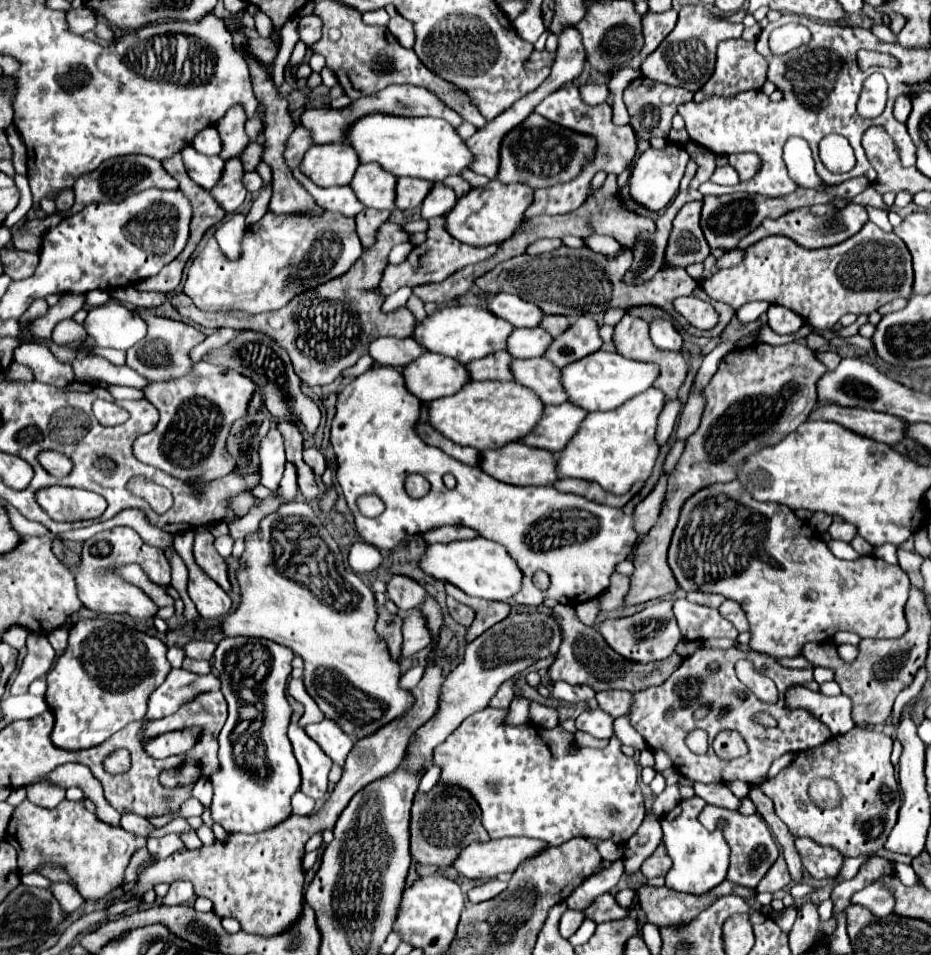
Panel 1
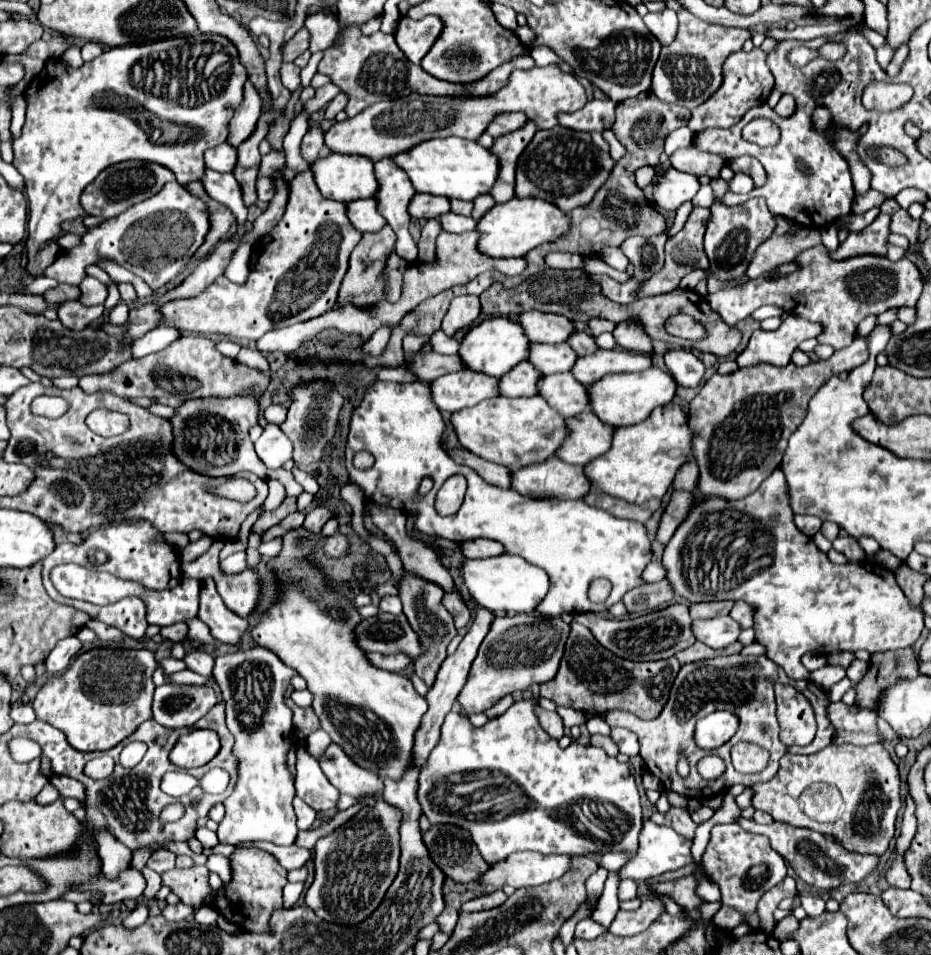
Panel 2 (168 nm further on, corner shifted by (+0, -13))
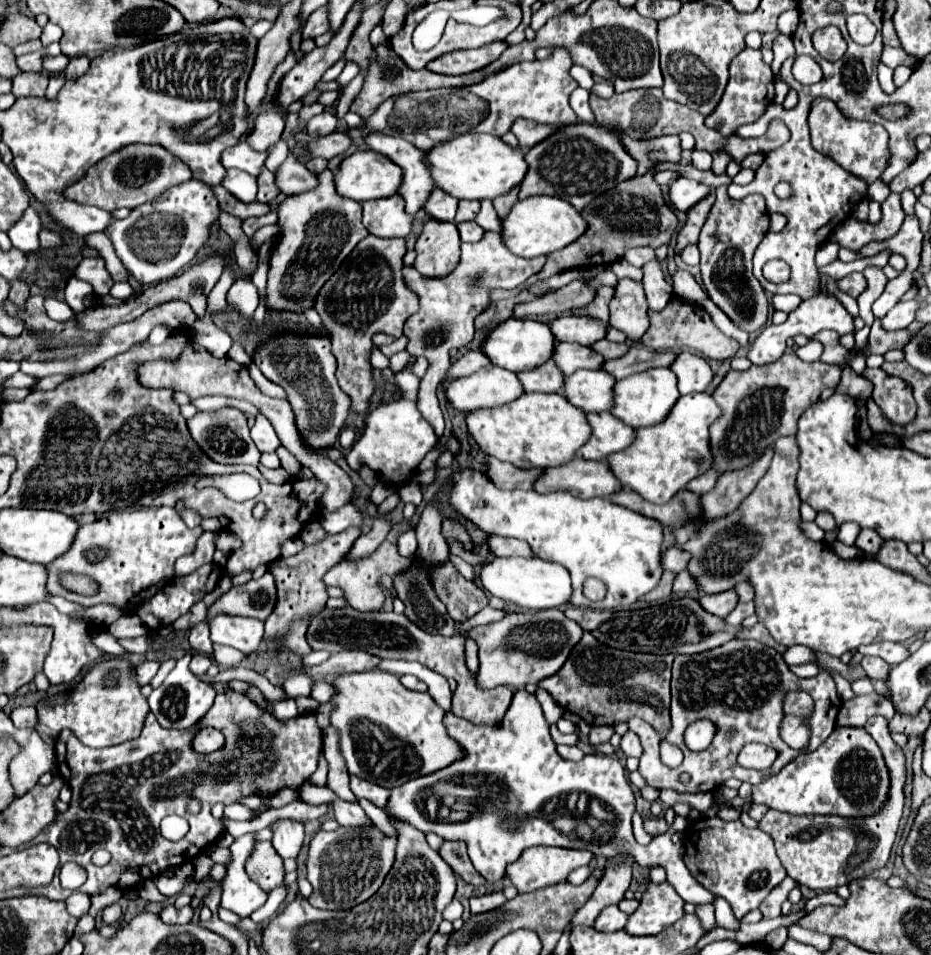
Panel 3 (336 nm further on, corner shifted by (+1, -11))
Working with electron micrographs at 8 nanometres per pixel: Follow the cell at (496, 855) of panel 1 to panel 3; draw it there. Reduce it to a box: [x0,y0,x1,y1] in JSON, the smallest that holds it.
[506,847,590,893]

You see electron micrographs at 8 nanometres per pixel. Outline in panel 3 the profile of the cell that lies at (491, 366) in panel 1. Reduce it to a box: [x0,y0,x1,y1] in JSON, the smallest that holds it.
[518,361,564,393]

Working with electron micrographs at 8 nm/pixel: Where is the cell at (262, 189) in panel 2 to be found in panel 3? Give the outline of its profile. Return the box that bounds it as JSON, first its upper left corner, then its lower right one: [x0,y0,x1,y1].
[274,153,316,195]

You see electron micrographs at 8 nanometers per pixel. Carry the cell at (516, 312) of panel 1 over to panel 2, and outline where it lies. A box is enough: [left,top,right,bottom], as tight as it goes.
[519,311,575,343]

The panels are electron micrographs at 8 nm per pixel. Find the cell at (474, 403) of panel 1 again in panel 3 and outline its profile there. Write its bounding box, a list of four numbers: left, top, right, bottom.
[466,393,592,469]

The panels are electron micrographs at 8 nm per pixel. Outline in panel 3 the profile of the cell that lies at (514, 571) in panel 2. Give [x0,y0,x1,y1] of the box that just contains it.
[480,557,572,609]

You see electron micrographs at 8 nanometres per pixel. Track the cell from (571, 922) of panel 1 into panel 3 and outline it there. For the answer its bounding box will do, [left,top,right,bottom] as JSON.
[592,905,628,933]

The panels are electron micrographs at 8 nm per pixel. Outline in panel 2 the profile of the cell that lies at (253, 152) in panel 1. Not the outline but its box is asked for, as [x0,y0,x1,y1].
[259,149,285,175]

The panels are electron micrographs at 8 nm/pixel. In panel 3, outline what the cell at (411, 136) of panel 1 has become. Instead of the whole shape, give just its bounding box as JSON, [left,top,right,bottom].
[424,133,528,199]

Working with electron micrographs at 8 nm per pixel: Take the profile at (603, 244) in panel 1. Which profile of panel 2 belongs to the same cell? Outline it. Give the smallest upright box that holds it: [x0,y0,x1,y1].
[601,247,629,271]

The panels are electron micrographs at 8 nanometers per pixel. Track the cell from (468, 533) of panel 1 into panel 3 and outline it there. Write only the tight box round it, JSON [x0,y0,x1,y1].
[486,535,534,557]

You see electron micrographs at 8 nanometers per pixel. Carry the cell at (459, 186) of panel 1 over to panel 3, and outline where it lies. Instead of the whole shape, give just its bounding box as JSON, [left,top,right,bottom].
[454,201,480,223]

